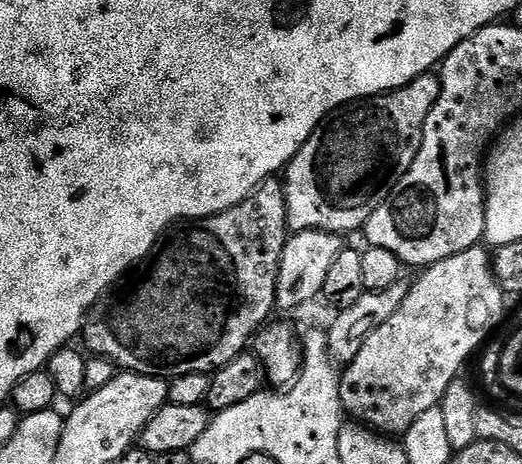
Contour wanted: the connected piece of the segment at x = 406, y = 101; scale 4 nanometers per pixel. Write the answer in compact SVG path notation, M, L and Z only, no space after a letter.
M435 72L424 73L401 89L389 93L379 93L363 101L354 101L351 105L336 110L331 117L324 120L310 139L294 155L294 159L283 170L282 184L288 208L288 227L292 233L301 233L314 229L322 233L338 233L347 235L363 230L370 215L392 194L392 188L406 171L418 159L418 151L422 147L422 135L426 115L438 103L440 79Z

